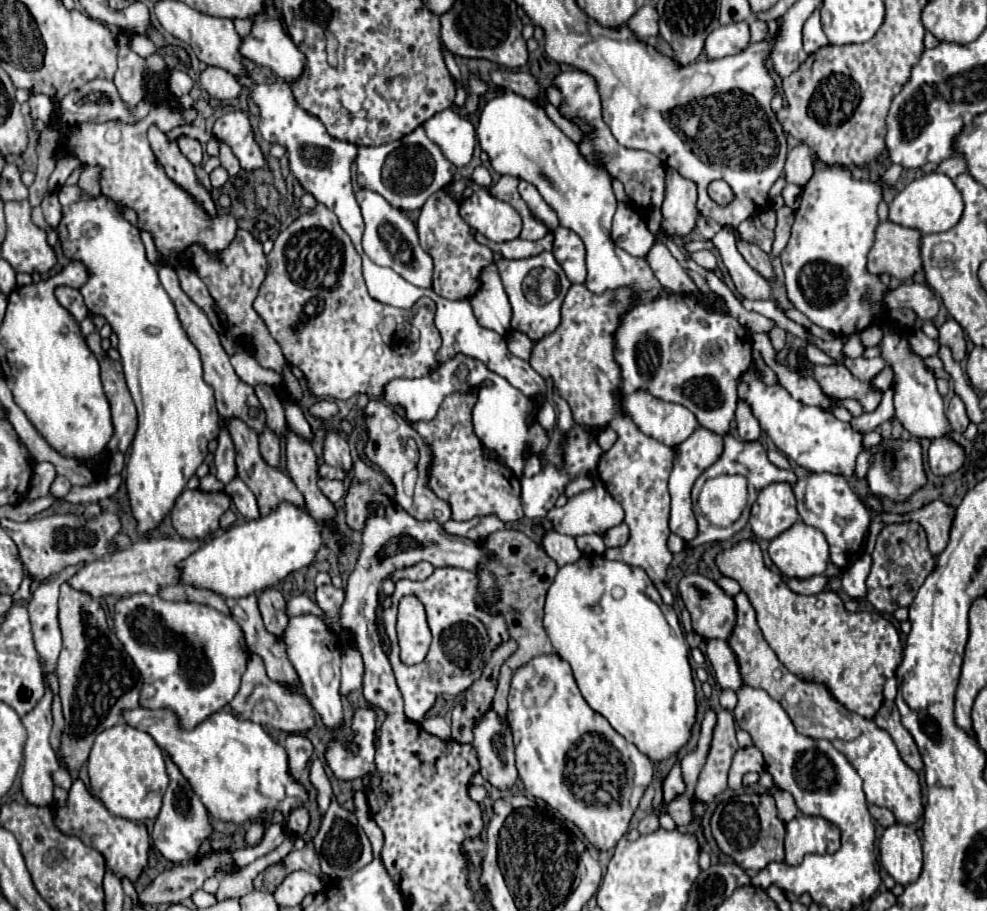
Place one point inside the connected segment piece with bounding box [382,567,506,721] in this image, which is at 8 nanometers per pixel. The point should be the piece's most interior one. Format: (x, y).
(462, 637)

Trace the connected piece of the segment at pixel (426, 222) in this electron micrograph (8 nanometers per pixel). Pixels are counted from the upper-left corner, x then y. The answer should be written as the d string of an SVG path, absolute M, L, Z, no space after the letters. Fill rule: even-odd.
M444 189L428 197L418 217L418 235L422 249L434 259L434 291L446 299L468 299L478 287L480 269L494 261L494 253L476 243L472 229L458 213L458 201Z

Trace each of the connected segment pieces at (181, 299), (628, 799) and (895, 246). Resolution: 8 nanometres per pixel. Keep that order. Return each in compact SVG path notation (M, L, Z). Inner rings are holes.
M162 263L160 269L158 269L158 277L160 277L160 283L162 287L166 289L166 293L170 295L176 311L178 311L178 317L180 317L180 323L188 335L188 339L194 343L194 347L200 351L200 357L202 357L202 365L204 365L204 381L208 385L212 385L214 389L214 399L216 399L216 407L218 407L218 413L224 421L232 419L232 417L240 417L242 421L246 421L254 431L262 433L262 427L266 425L266 415L264 415L264 409L262 405L258 403L256 395L254 395L254 389L250 385L246 385L244 381L238 379L238 375L234 373L232 365L230 365L230 357L226 355L226 351L222 349L220 345L220 339L218 339L218 333L214 331L214 327L210 325L206 313L194 303L190 301L190 297L182 291L180 287L180 281L178 281L178 275L174 271L174 267Z
M556 653L536 655L514 671L508 693L506 721L514 735L516 767L526 791L546 801L552 809L572 821L598 851L614 849L616 843L628 833L628 825L638 809L638 801L652 782L654 763L638 751L634 743L616 733L600 713L594 713L588 707L578 691L570 665ZM542 683L552 683L548 697L546 691L538 687Z
M880 221L876 239L868 253L868 271L872 275L892 275L896 279L912 277L920 267L920 233L892 221Z

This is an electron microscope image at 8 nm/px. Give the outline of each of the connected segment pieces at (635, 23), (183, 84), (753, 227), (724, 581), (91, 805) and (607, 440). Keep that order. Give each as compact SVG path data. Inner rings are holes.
M646 3L628 23L630 31L638 37L638 39L648 39L648 37L658 37L658 13L656 7Z
M170 69L170 75L168 75L168 91L178 97L178 95L184 95L184 93L190 93L192 89L192 79L188 73L180 71L180 69Z
M754 215L754 217L748 217L746 221L742 221L742 223L738 225L738 231L740 231L742 239L760 245L764 251L770 251L770 249L772 249L774 231L768 231L768 229L760 223L760 219L758 219L756 215Z
M720 577L716 583L718 583L718 587L720 587L726 595L730 595L730 597L734 597L736 593L740 593L740 585L738 585L734 579L730 579L730 577Z
M74 781L72 789L68 791L66 807L58 807L56 825L62 833L74 835L74 837L82 839L86 845L98 849L104 855L106 865L118 877L128 877L130 881L136 881L140 877L142 869L148 865L150 837L148 837L146 827L138 825L134 821L112 815L100 801L92 799L92 795L86 791L82 781Z
M606 427L606 429L602 429L602 431L598 433L596 441L598 441L598 445L600 445L602 451L608 451L608 449L614 445L614 441L616 441L616 433L614 433L610 427Z

